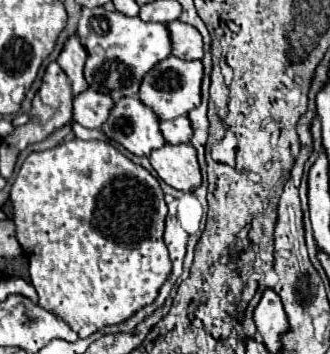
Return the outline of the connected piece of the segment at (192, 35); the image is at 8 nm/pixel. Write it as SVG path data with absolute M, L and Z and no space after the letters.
M172 22L168 24L170 36L174 38L174 50L172 54L184 60L202 60L204 56L204 44L200 32L184 22Z

